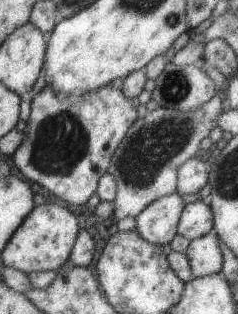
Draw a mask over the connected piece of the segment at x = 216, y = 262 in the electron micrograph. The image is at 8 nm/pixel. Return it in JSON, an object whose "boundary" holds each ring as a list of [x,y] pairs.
{"boundary":[[[208,232],[189,241],[184,255],[187,257],[192,278],[214,275],[222,268],[222,254],[217,237]]]}

